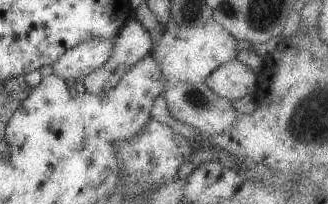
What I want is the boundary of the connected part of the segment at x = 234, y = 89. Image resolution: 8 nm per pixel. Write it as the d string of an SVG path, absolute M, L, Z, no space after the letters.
M237 58L220 64L204 83L221 98L235 100L257 90L257 76L248 65Z

